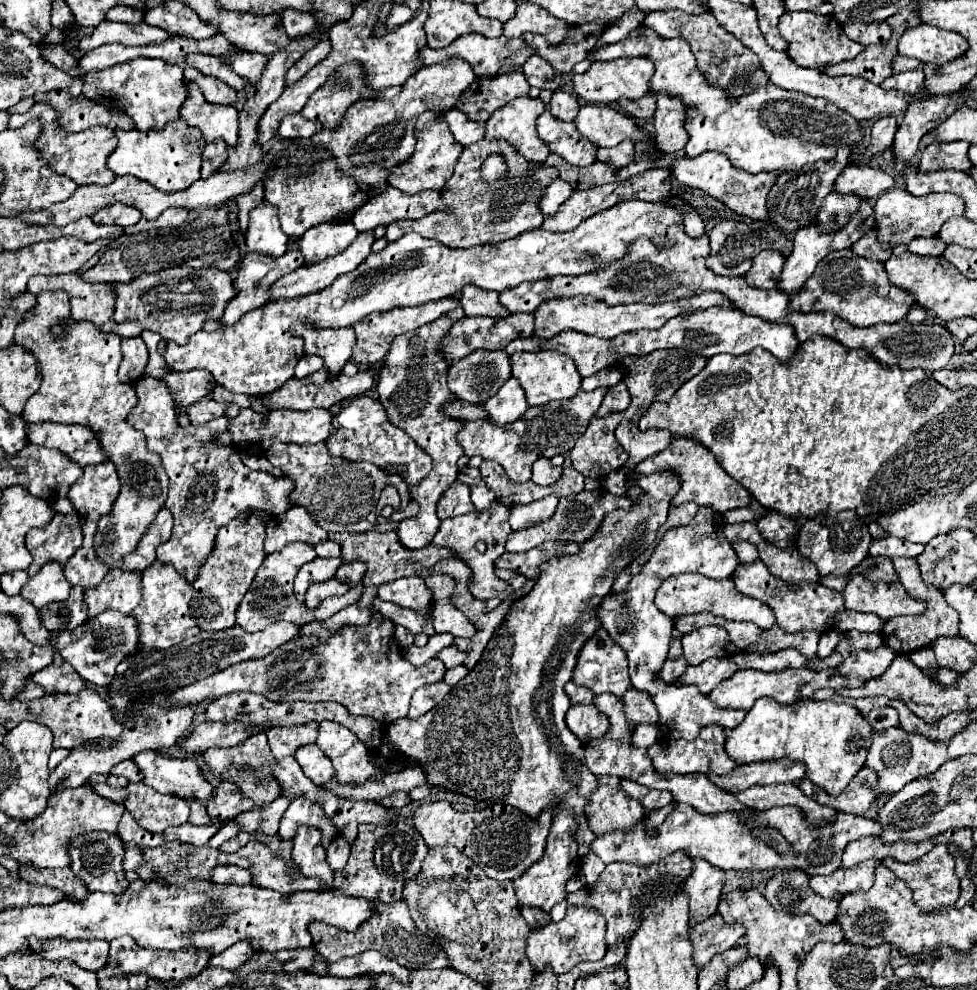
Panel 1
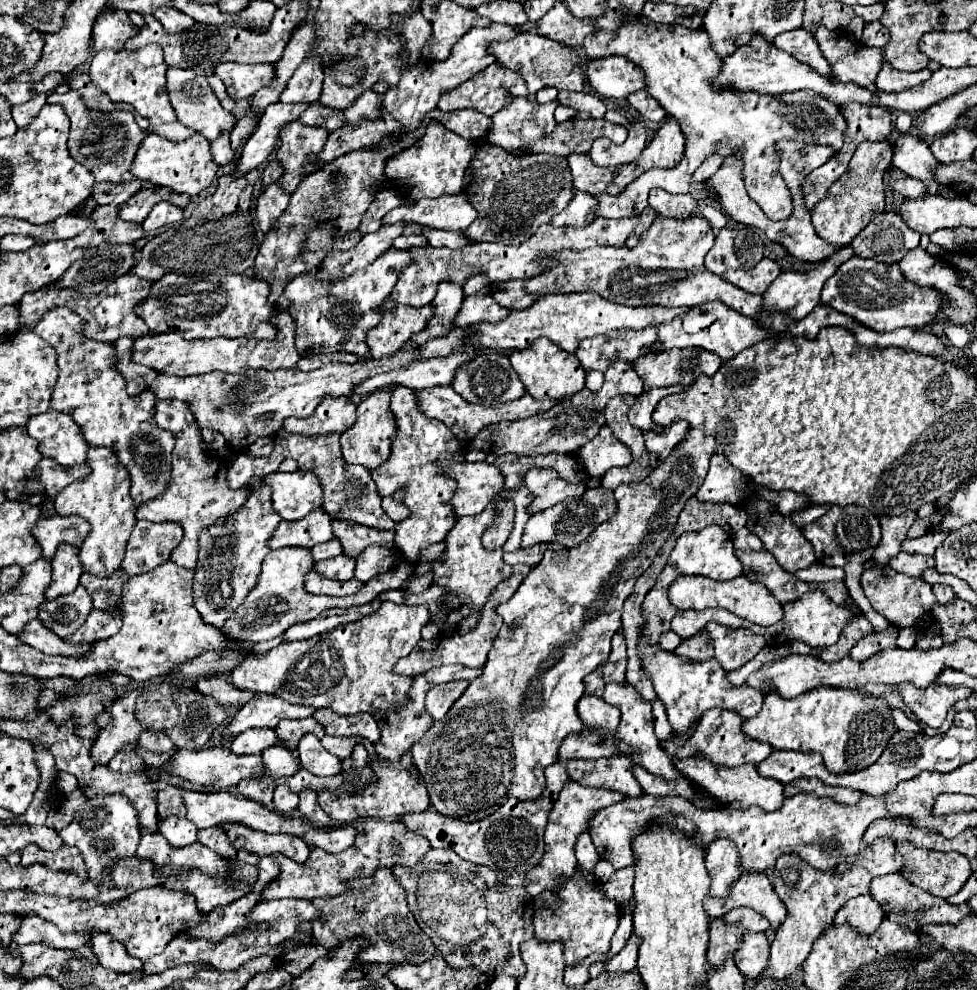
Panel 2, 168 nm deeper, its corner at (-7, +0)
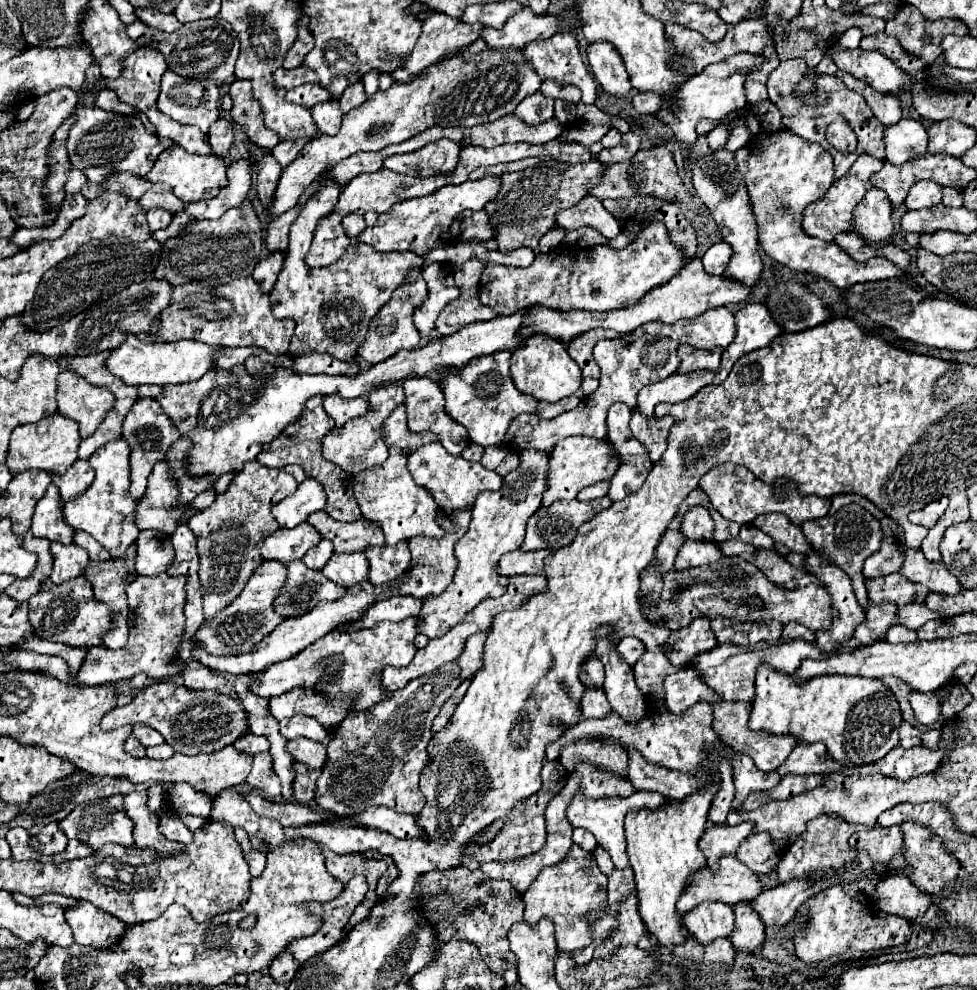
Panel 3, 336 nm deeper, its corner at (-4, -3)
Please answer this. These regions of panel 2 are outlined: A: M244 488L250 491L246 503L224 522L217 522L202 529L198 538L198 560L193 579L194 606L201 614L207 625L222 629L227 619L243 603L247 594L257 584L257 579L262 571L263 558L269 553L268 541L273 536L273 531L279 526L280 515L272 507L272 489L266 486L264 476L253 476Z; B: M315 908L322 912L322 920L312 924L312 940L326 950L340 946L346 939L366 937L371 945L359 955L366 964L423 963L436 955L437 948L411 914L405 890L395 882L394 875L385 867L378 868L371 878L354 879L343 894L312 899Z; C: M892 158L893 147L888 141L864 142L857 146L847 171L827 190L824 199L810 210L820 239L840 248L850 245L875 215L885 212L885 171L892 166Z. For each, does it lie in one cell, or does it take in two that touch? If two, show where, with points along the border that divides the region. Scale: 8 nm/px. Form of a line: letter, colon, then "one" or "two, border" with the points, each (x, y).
A: one
B: one
C: one

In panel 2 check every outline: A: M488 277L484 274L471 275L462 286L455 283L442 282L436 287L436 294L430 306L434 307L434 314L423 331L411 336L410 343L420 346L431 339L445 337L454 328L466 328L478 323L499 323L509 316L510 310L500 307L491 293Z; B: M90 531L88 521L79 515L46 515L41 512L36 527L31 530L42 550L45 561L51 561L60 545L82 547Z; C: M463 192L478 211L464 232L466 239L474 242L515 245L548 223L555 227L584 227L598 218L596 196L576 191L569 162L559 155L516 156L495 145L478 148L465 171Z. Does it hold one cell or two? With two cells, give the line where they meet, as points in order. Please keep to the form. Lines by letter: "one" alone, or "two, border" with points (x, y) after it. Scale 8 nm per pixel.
A: two, border (462, 286), (462, 302), (452, 321), (455, 327)
B: one
C: two, border (576, 191), (566, 207), (559, 211), (551, 219), (551, 222)

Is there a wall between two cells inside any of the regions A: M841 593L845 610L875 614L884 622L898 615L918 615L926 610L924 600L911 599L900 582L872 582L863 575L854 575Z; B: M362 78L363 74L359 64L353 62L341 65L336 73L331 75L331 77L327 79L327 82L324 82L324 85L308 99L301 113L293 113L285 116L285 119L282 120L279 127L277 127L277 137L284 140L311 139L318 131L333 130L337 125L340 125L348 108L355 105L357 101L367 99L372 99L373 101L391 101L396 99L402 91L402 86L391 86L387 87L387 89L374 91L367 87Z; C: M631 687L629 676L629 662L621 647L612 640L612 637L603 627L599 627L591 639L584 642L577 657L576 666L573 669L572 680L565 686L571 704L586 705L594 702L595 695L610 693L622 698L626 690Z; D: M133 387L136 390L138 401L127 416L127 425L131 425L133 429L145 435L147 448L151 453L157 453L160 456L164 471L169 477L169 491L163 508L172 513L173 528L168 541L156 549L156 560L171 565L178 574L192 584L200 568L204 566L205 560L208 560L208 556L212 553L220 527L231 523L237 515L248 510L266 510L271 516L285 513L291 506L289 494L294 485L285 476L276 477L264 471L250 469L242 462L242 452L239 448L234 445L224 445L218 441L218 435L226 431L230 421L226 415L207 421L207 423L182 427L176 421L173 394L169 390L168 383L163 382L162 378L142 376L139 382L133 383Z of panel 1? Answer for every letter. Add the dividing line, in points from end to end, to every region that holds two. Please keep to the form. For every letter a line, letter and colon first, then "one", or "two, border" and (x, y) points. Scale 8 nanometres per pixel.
A: one
B: two, border (300, 113), (306, 118), (317, 122), (323, 129)
C: two, border (572, 679), (574, 683), (585, 686), (594, 695)
D: one

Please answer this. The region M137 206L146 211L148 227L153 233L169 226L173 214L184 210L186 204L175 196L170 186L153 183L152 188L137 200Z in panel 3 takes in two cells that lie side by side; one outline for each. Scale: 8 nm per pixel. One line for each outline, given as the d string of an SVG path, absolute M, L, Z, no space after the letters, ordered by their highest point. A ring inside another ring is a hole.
M153 183L152 188L137 200L137 206L144 211L151 208L163 208L163 210L176 214L184 210L186 204L175 196L170 186Z
M151 208L146 211L148 227L153 232L164 229L172 222L173 214L163 208Z

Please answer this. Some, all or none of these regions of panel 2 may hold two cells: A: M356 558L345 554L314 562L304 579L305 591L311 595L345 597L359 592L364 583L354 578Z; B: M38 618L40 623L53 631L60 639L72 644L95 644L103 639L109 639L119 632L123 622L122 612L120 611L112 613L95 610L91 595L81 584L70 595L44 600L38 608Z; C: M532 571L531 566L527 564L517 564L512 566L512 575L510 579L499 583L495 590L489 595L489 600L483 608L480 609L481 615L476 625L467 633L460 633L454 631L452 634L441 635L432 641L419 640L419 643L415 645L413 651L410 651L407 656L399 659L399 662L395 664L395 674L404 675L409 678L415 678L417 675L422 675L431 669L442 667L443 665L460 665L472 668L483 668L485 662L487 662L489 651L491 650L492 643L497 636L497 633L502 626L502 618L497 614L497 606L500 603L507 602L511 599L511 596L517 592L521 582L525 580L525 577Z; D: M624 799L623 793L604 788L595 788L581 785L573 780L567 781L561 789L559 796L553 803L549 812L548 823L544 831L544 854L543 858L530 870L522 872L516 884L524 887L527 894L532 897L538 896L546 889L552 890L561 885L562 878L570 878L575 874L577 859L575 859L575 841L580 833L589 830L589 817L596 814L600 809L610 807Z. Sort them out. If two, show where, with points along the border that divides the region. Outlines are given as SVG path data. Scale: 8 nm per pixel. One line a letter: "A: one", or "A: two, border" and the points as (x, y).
A: two, border (313, 569), (334, 580), (345, 581), (353, 578)
B: two, border (94, 608), (82, 625), (64, 640)
C: one
D: one

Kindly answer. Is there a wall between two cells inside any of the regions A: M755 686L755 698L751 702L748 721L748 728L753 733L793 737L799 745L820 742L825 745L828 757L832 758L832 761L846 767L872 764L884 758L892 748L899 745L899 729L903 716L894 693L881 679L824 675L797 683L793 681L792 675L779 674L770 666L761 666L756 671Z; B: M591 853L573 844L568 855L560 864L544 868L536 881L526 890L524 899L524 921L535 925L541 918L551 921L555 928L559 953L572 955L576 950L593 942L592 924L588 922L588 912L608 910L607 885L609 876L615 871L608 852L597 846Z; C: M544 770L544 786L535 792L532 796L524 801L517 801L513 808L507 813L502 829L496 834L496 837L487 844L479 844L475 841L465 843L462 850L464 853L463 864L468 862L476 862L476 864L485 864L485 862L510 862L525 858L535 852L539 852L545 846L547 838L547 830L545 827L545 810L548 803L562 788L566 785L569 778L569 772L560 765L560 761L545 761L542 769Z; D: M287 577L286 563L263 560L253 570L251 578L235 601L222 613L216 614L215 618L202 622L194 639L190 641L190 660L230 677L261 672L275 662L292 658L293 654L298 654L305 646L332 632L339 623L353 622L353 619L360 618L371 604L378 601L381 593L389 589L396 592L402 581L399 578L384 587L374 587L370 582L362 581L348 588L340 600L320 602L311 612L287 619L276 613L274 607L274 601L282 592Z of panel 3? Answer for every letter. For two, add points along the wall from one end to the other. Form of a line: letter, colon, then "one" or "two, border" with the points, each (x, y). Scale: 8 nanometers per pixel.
A: one
B: two, border (591, 853), (597, 867), (608, 877)
C: one
D: two, border (287, 619), (278, 624), (259, 642), (243, 653), (215, 655), (194, 638)

